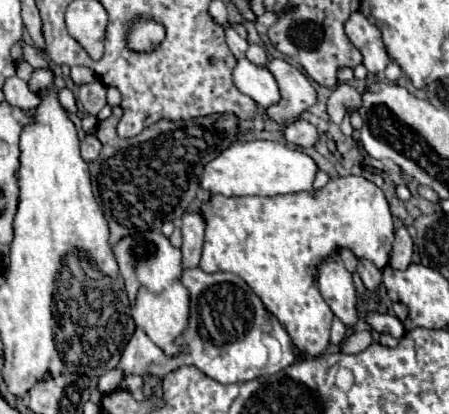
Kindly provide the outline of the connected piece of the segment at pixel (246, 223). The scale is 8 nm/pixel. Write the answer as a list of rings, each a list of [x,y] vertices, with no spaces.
[[[336,177],[320,191],[302,191],[296,195],[274,195],[274,197],[224,197],[212,195],[210,205],[202,205],[206,221],[206,239],[200,259],[200,269],[206,273],[230,271],[242,277],[248,287],[262,299],[264,307],[278,317],[282,327],[290,333],[298,353],[306,357],[322,355],[330,343],[330,323],[332,309],[318,291],[316,281],[316,263],[322,261],[328,253],[328,245],[348,245],[354,255],[374,261],[378,269],[388,265],[388,233],[390,249],[394,241],[392,215],[386,203],[384,193],[364,177]]]

